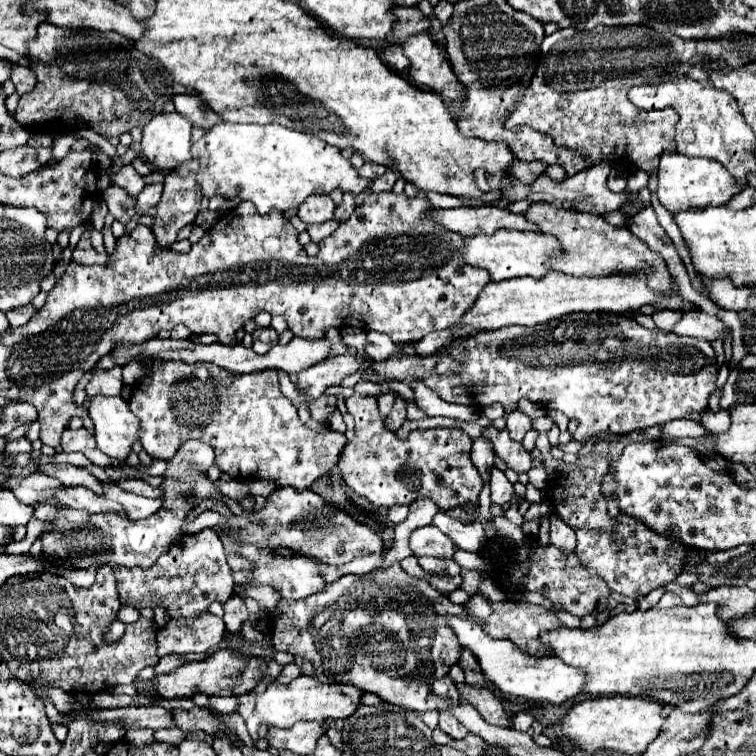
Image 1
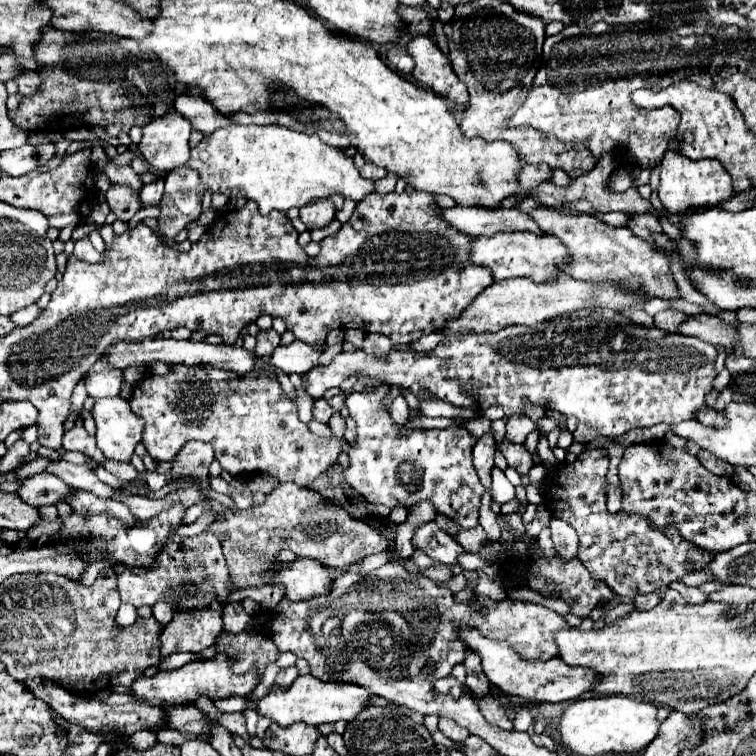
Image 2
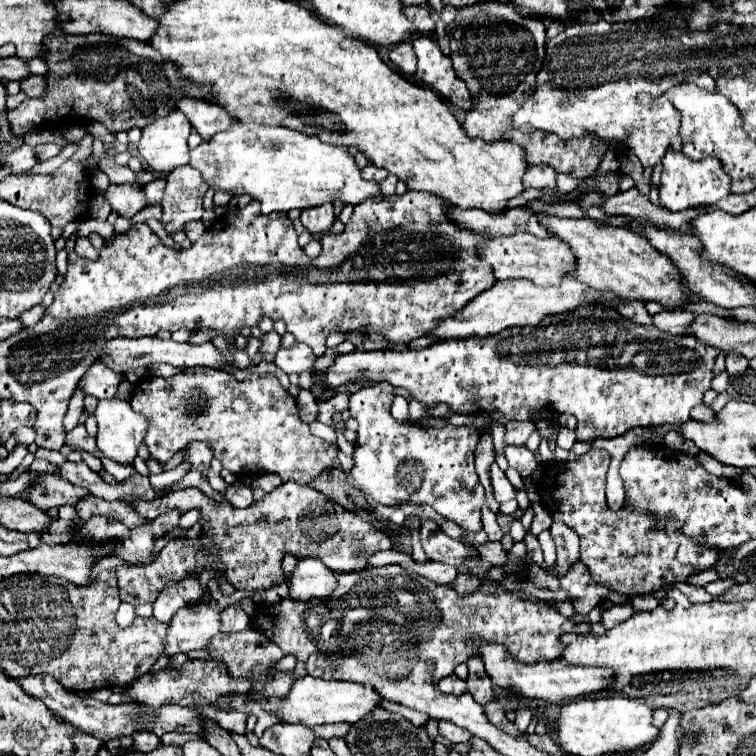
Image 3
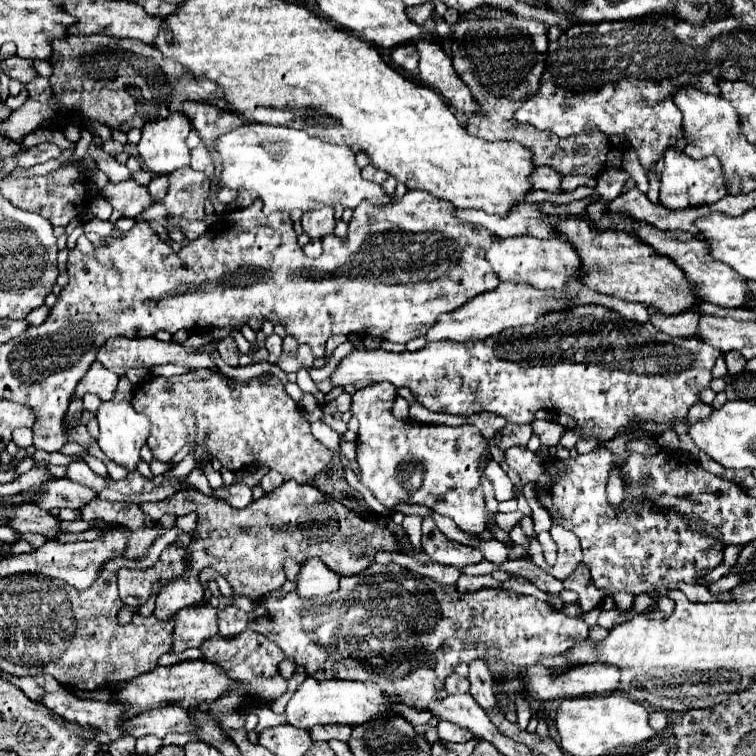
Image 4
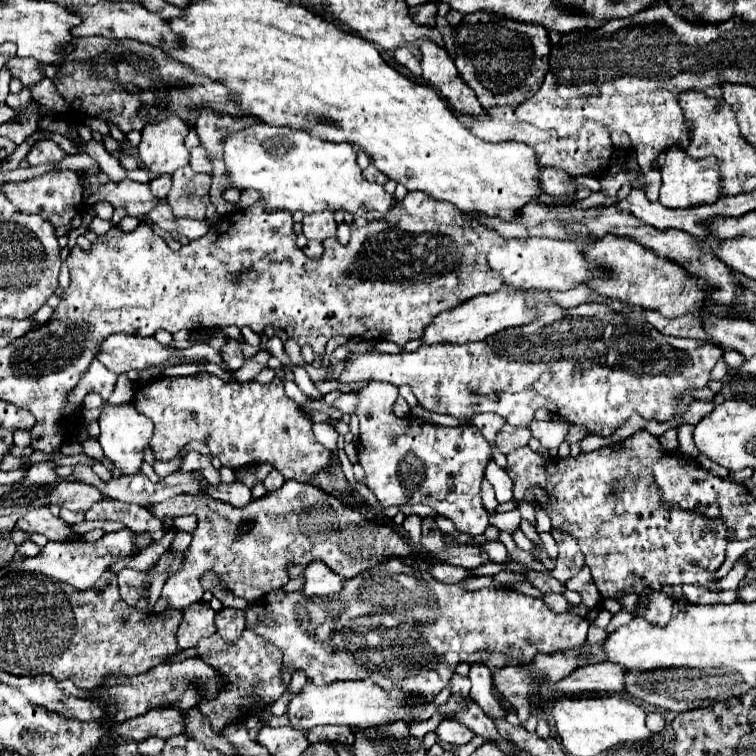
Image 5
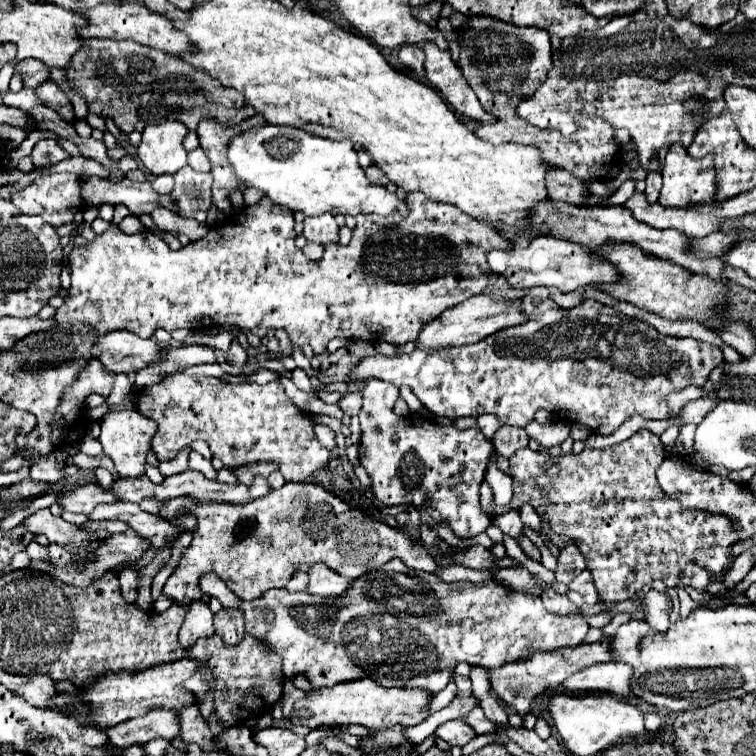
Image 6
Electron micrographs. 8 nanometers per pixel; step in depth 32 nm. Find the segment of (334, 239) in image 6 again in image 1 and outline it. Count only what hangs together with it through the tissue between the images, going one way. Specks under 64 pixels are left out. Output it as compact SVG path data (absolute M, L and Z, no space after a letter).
M314 194L298 208L298 216L306 224L324 224L334 218L334 208L336 204L328 194Z

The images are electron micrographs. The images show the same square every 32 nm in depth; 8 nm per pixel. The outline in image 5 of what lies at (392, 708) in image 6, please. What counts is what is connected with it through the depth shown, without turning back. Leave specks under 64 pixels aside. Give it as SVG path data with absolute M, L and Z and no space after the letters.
M354 680L354 682L334 682L326 686L316 686L308 682L302 692L290 702L288 718L294 728L314 728L324 724L342 724L342 726L362 726L376 728L402 720L404 724L418 722L416 708L424 706L420 694L404 694L400 690L382 690L372 680Z

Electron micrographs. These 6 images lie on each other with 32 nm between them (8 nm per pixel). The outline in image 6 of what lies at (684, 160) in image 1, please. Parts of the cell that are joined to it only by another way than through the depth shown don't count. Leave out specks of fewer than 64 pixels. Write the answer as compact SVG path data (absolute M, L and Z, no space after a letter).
M680 142L672 144L666 160L664 160L664 170L662 170L664 186L660 192L660 204L662 206L672 206L672 208L688 208L696 204L712 204L714 202L714 192L716 192L716 170L714 170L714 158L708 154L700 160L688 156L686 148L680 146Z

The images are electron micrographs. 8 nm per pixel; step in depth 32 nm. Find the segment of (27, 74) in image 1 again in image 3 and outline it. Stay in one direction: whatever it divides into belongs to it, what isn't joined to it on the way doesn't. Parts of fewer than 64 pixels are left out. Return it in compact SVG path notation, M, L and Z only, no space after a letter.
M30 76L28 80L22 80L20 86L22 86L22 92L26 96L30 96L30 98L34 98L34 96L42 98L46 94L46 80L44 80L44 76Z

